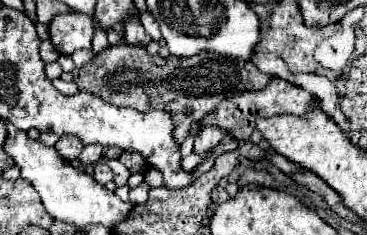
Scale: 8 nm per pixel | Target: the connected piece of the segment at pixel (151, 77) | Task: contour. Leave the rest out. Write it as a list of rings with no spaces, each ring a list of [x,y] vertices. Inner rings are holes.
[[[121,45],[121,47],[109,47],[105,51],[101,51],[99,55],[95,55],[85,67],[79,69],[79,77],[75,79],[79,91],[87,91],[87,93],[97,93],[97,97],[101,97],[103,101],[117,105],[117,107],[131,107],[137,111],[147,111],[151,107],[155,109],[165,109],[175,117],[175,139],[179,143],[183,143],[183,139],[187,137],[187,131],[191,127],[193,121],[201,119],[203,115],[211,113],[211,109],[215,109],[215,105],[219,105],[219,101],[227,101],[239,93],[245,91],[257,91],[269,85],[273,77],[267,73],[261,73],[253,63],[249,61],[241,61],[241,59],[229,59],[229,57],[221,57],[221,55],[211,55],[211,53],[199,53],[191,59],[181,59],[181,57],[161,57],[161,55],[149,55],[145,51],[145,47],[131,47],[131,45]]]

